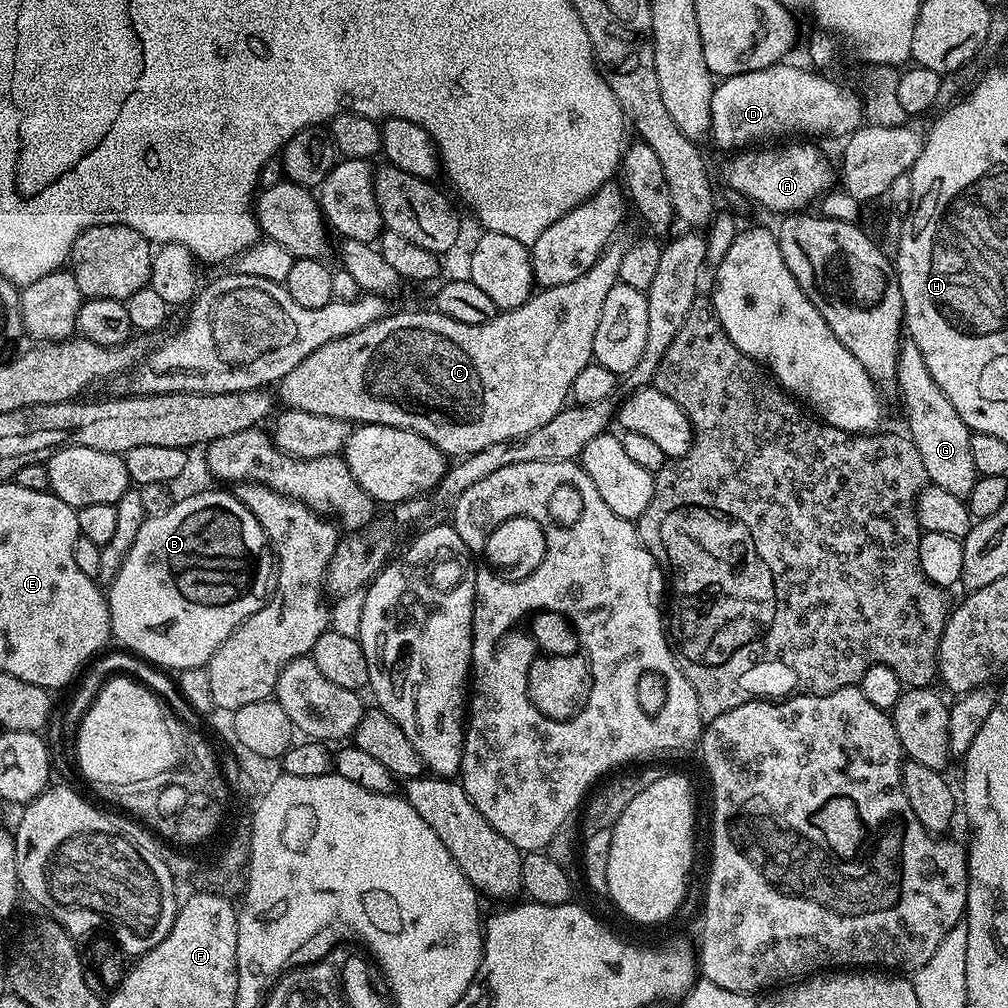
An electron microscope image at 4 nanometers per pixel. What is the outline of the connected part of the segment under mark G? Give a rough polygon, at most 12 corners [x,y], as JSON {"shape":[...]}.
{"shape":[[911,338],[897,354],[907,435],[929,481],[968,497],[973,431]]}

